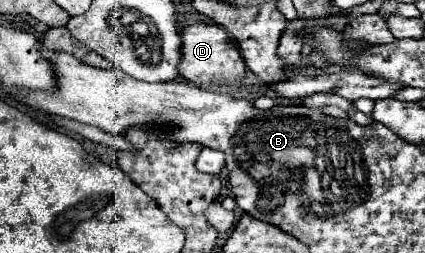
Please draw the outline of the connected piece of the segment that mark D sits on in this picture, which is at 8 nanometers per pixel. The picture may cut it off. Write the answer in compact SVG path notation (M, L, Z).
M194 23L180 29L178 35L182 37L182 57L178 71L186 81L202 89L240 83L240 79L246 73L246 63L236 47L236 41L230 37L230 33L224 27L216 23Z

